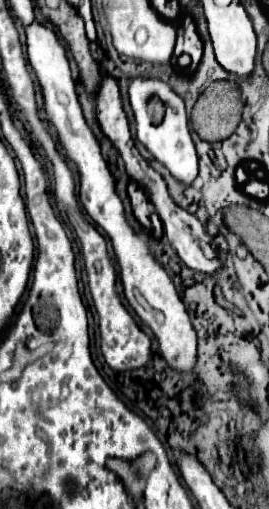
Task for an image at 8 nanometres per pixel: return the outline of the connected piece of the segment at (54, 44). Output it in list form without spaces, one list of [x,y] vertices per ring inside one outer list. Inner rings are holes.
[[[34,22],[32,26],[26,28],[26,54],[28,54],[28,62],[34,70],[34,74],[38,78],[40,90],[42,90],[46,118],[58,134],[58,142],[62,146],[66,158],[70,162],[74,162],[78,168],[80,202],[82,202],[84,210],[88,212],[88,216],[106,232],[106,236],[110,238],[110,242],[114,246],[116,260],[120,266],[120,278],[124,284],[124,296],[126,296],[128,304],[134,308],[134,312],[140,316],[140,320],[146,326],[150,326],[150,330],[154,332],[154,336],[158,340],[160,356],[166,360],[166,364],[180,374],[192,374],[196,368],[196,360],[198,360],[196,330],[192,328],[188,310],[186,310],[184,302],[180,300],[170,276],[154,260],[150,248],[134,234],[134,230],[128,226],[128,222],[124,218],[124,206],[114,190],[114,178],[108,170],[106,160],[100,154],[100,144],[98,144],[96,136],[92,134],[92,130],[88,128],[86,120],[84,120],[84,114],[82,114],[82,108],[80,108],[80,102],[76,96],[74,80],[70,76],[70,64],[68,64],[64,46],[56,38],[54,30],[44,28],[42,24]],[[148,308],[160,310],[164,314],[164,324],[158,324]]]

